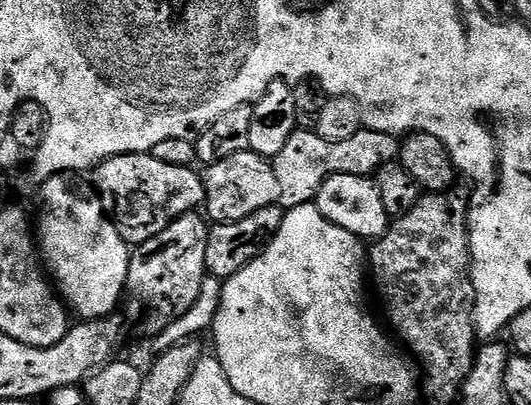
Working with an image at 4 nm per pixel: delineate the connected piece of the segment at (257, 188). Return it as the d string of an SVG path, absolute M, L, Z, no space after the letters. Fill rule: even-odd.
M251 149L237 152L237 156L228 156L226 160L206 167L201 177L205 214L215 224L245 220L253 216L253 212L261 212L261 208L269 208L279 201L277 176L273 173L270 161L254 154Z

